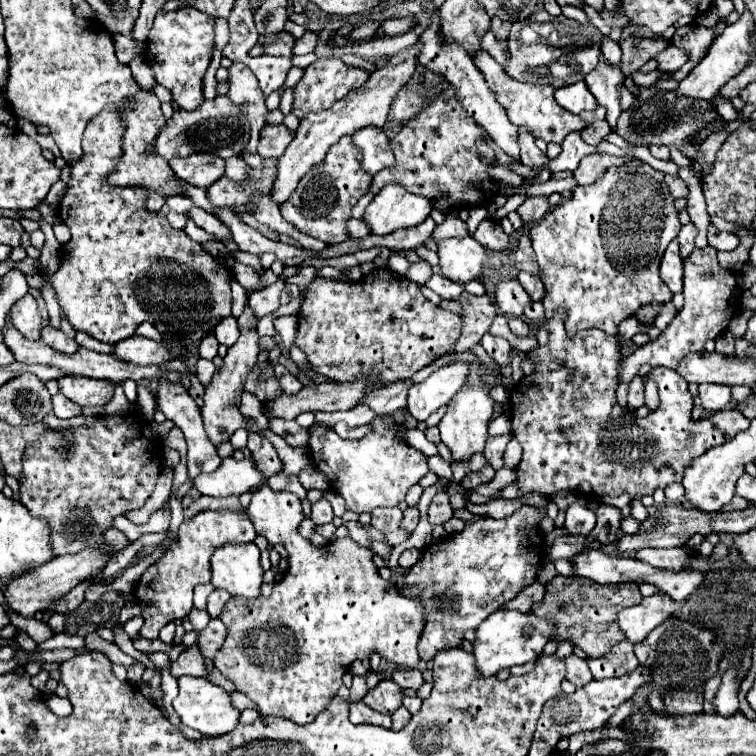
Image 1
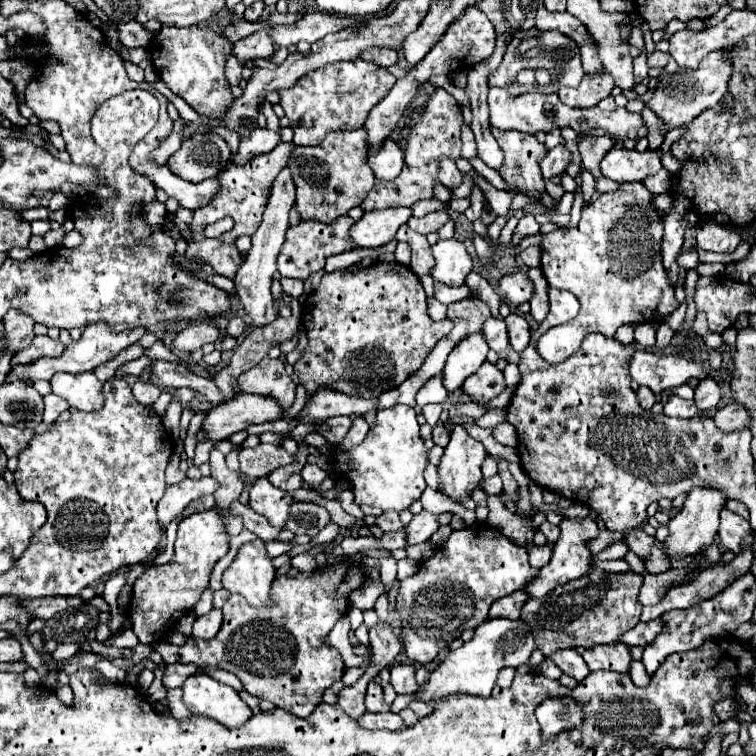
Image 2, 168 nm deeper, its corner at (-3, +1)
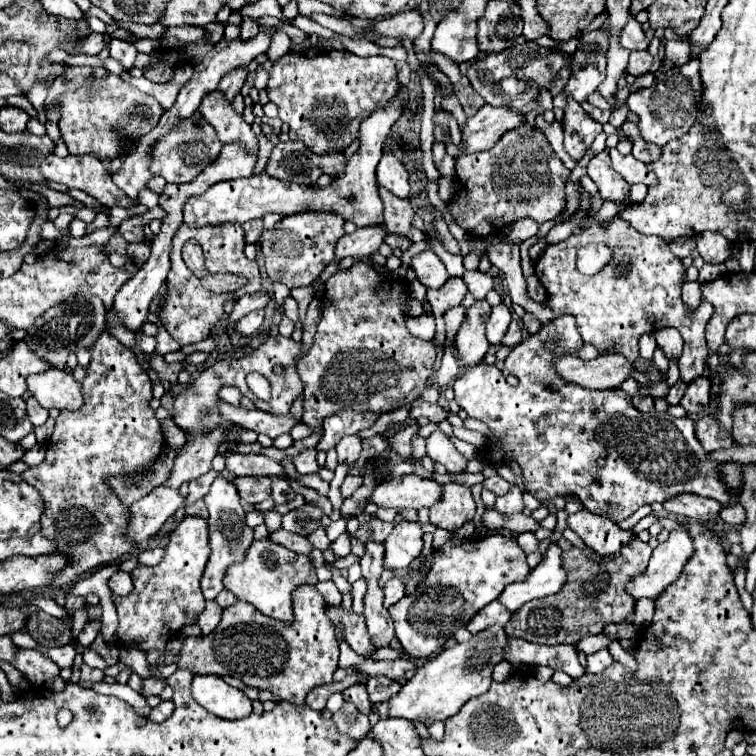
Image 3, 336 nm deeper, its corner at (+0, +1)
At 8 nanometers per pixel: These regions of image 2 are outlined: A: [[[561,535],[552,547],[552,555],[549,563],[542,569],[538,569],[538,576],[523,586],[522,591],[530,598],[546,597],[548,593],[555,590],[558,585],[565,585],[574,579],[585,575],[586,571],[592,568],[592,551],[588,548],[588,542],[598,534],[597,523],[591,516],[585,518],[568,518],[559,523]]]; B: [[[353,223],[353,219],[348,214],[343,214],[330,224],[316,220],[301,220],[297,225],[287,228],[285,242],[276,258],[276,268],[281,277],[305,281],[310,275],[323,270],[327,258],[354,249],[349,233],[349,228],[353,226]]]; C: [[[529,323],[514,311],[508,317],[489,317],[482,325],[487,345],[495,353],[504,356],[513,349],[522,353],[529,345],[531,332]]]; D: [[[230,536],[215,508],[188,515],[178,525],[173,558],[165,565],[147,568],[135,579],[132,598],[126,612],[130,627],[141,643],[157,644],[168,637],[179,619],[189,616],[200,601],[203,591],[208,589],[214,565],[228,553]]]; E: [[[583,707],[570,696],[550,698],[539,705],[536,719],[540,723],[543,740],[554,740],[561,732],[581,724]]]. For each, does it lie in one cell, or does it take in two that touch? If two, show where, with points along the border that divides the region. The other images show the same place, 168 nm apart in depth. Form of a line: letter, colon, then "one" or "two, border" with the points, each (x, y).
A: one
B: one
C: two, border (505, 318), (508, 343), (511, 348)
D: one
E: one

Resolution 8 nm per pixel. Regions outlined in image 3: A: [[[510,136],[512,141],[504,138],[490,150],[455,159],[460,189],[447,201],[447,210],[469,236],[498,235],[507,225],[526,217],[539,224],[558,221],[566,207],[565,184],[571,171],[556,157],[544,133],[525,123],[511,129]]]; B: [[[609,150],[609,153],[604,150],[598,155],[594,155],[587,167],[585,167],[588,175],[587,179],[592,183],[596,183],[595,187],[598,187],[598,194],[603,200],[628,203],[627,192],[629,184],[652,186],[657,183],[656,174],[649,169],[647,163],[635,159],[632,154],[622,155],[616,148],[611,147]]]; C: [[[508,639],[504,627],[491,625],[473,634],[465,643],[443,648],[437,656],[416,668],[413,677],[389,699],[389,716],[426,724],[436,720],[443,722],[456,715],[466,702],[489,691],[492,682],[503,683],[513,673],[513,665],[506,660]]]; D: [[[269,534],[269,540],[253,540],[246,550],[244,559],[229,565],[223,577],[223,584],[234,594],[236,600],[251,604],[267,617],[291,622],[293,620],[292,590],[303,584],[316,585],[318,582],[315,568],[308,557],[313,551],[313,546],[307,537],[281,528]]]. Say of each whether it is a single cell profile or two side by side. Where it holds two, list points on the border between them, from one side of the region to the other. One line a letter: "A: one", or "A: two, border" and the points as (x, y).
A: one
B: two, border (609, 153), (610, 166), (629, 183)
C: two, border (505, 660), (501, 660), (491, 669), (491, 679), (493, 681)
D: two, border (269, 540), (271, 539), (290, 550), (307, 556)

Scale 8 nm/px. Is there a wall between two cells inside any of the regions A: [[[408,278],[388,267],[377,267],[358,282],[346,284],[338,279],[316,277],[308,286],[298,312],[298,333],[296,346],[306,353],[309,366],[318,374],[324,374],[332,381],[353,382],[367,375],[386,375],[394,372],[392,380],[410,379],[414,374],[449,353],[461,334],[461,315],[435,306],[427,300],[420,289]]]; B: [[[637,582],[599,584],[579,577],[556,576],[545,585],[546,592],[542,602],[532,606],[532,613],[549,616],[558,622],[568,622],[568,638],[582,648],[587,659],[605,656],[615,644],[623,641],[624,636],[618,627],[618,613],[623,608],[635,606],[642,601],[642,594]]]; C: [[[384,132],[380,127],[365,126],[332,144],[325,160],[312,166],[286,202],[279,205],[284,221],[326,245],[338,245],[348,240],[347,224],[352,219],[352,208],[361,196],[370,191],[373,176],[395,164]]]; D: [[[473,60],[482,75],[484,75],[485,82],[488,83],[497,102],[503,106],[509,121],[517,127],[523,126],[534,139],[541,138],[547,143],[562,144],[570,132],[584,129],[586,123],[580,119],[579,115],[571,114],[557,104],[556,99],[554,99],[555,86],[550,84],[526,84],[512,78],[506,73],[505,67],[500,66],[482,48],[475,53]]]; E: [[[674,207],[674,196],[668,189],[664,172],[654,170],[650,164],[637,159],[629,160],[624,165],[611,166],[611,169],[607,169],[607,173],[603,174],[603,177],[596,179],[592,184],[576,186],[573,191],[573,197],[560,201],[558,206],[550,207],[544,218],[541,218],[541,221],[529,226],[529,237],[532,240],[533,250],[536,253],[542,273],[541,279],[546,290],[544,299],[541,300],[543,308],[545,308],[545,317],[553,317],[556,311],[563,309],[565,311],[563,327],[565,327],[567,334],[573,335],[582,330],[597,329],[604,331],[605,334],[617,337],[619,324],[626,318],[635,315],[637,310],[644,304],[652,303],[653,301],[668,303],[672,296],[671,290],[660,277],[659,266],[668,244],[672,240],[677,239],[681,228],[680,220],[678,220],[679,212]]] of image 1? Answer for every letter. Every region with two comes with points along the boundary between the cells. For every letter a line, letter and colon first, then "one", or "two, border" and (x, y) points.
A: one
B: one
C: two, border (351, 136), (353, 146), (358, 151), (361, 167), (372, 176)
D: one
E: one

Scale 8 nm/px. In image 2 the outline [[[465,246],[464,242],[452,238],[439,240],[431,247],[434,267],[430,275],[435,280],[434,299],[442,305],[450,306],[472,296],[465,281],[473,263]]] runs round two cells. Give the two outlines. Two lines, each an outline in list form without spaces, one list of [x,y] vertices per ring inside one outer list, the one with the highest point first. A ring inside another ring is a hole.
[[[452,238],[439,240],[431,247],[434,267],[431,277],[435,282],[450,286],[465,284],[467,275],[472,271],[472,258],[466,244]]]
[[[435,282],[434,299],[440,301],[442,305],[450,306],[458,301],[463,301],[463,298],[472,296],[472,293],[467,284],[450,286],[443,283]]]

